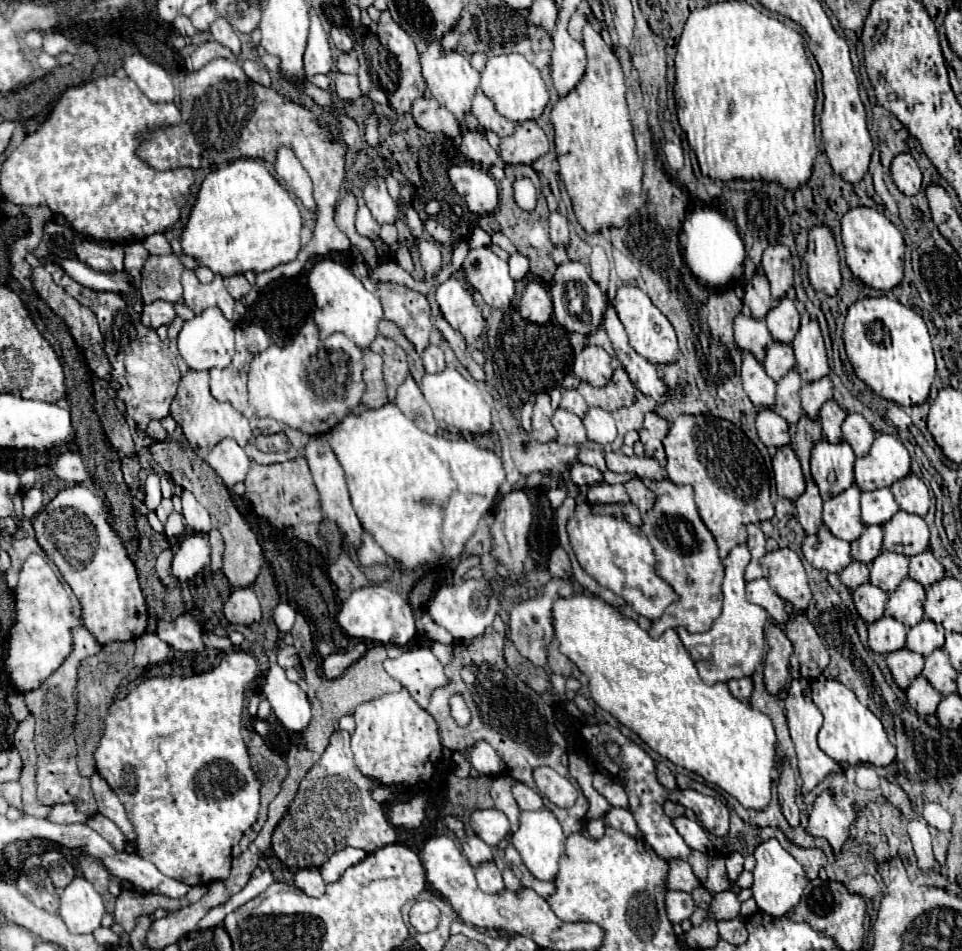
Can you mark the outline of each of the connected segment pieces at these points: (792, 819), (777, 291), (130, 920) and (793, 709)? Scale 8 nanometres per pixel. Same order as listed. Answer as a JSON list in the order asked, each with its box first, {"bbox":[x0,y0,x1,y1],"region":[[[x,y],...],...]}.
[{"bbox":[777,759,799,827],"region":[[[783,759],[781,767],[781,777],[777,785],[777,795],[779,795],[779,805],[781,811],[791,827],[799,827],[799,809],[795,805],[795,769],[787,759]]]},{"bbox":[763,245,793,301],"region":[[[773,245],[763,253],[763,273],[771,285],[771,295],[781,301],[793,289],[793,265],[791,253],[785,245]]]},{"bbox":[115,885,207,933],"region":[[[195,885],[183,899],[169,899],[165,895],[141,895],[131,891],[121,891],[121,897],[115,903],[115,921],[125,929],[125,933],[131,933],[135,929],[137,917],[153,915],[157,909],[165,911],[177,911],[181,907],[187,907],[195,901],[199,901],[207,893],[205,885]]]},{"bbox":[783,681,841,795],"region":[[[791,681],[791,687],[787,691],[787,699],[783,701],[785,705],[785,715],[787,715],[787,723],[789,723],[789,731],[791,731],[791,739],[795,743],[797,749],[797,759],[799,759],[799,771],[801,771],[801,779],[803,779],[803,787],[801,793],[807,795],[817,783],[821,783],[829,773],[841,773],[841,767],[837,761],[833,761],[829,755],[825,755],[819,745],[817,745],[817,733],[821,729],[823,723],[823,715],[821,711],[815,707],[815,703],[811,703],[805,693],[803,693],[803,683],[801,681]]]}]

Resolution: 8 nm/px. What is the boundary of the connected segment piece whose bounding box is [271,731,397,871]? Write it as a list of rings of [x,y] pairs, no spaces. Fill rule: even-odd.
[[[335,731],[331,735],[329,747],[305,773],[285,817],[273,831],[271,853],[289,871],[321,867],[333,853],[347,845],[373,853],[395,843],[395,827],[385,817],[383,807],[369,797],[369,789],[375,789],[377,783],[369,781],[369,777],[353,765],[349,741],[351,735],[345,731]]]

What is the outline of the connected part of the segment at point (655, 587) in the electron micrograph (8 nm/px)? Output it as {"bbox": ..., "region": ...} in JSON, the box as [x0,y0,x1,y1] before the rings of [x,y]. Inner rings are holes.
{"bbox":[567,503,677,621],"region":[[[583,503],[577,505],[573,517],[569,519],[567,533],[571,549],[583,571],[591,575],[599,585],[623,597],[635,613],[655,621],[673,601],[677,601],[673,589],[669,589],[669,585],[665,585],[665,581],[657,577],[653,549],[639,527],[629,525],[627,521],[619,521],[615,517],[593,515],[591,507]]]}

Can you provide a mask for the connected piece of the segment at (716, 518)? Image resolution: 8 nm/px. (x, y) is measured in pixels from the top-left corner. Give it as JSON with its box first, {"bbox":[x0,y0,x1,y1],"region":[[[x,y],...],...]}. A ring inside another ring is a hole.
{"bbox":[663,415,773,557],"region":[[[679,415],[663,441],[667,477],[677,485],[693,485],[699,515],[719,545],[719,557],[747,543],[745,527],[773,517],[769,471],[755,443],[731,421],[713,415]],[[711,435],[719,435],[715,441]]]}

